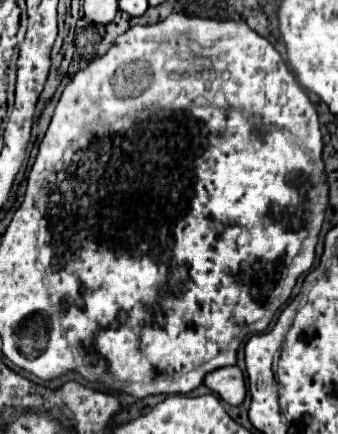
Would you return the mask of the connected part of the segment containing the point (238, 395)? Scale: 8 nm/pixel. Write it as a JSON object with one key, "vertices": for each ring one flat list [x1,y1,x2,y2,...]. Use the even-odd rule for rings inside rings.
{"vertices":[[232,365,232,367,220,367,204,377,204,385,216,393,222,401,228,405,240,405,246,397,246,385,244,385,244,375,242,371]]}

